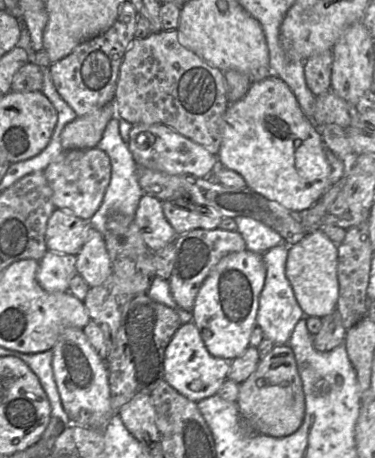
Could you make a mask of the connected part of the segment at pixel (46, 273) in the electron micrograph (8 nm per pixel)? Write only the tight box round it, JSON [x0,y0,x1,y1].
[36,251,76,292]

